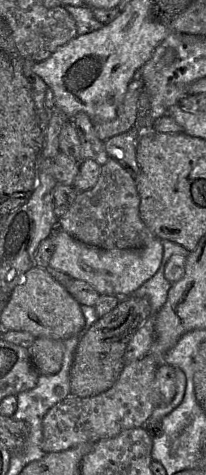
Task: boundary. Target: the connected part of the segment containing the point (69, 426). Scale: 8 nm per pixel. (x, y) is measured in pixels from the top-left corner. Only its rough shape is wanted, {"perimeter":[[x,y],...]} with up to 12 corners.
{"perimeter":[[125,364],[108,390],[68,396],[42,421],[62,452],[142,427],[159,365]]}

